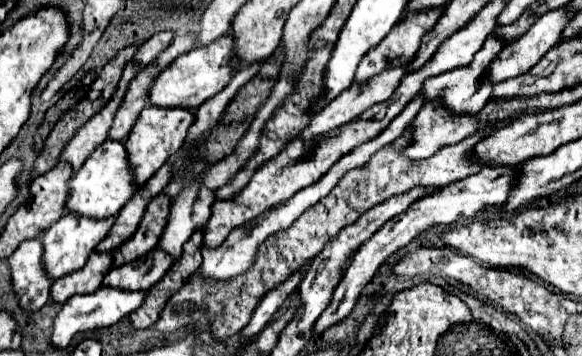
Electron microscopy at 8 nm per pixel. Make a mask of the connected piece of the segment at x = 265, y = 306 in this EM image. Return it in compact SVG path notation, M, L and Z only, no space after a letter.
M295 272L295 274L293 274L289 280L285 280L281 286L273 288L273 290L257 304L257 308L255 308L255 312L253 312L253 316L251 316L251 322L241 330L241 334L243 334L245 338L249 338L249 336L253 336L253 334L259 334L259 332L267 326L269 318L277 312L277 308L285 302L285 298L289 298L291 292L299 286L299 282L301 282L301 274Z

